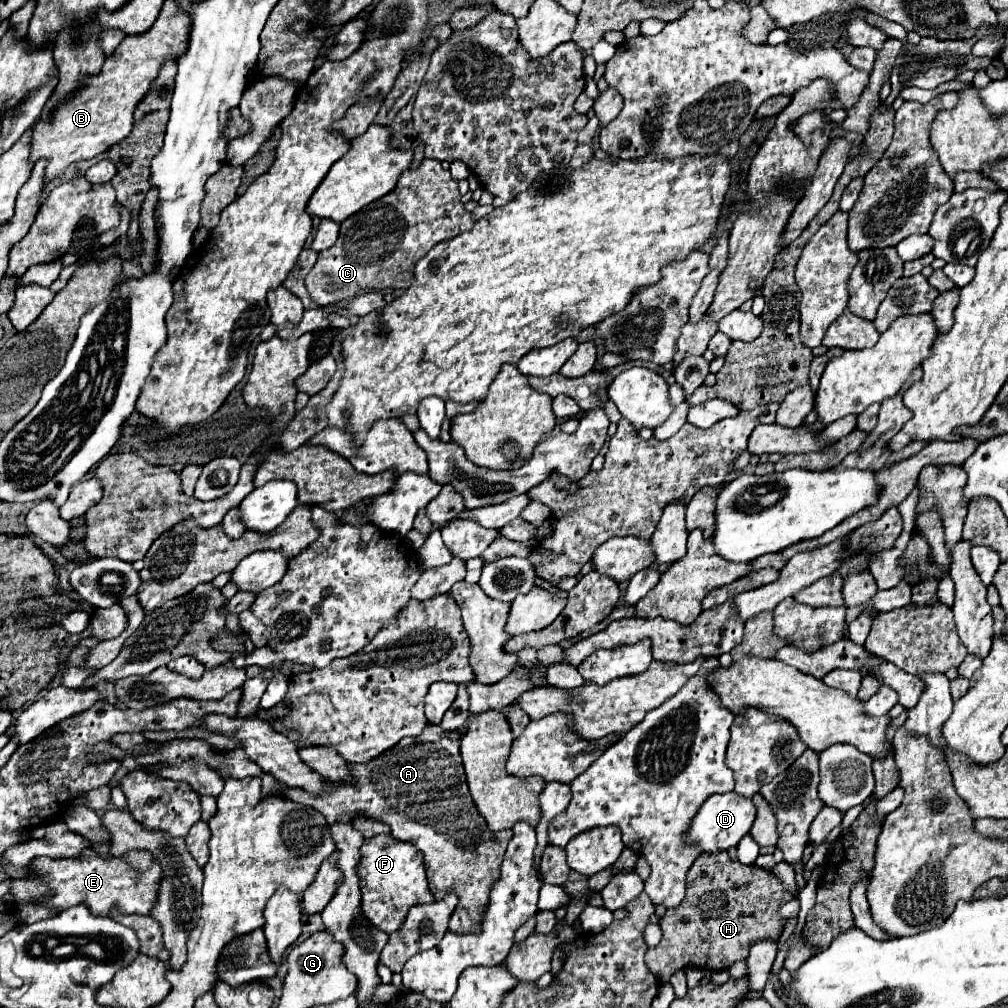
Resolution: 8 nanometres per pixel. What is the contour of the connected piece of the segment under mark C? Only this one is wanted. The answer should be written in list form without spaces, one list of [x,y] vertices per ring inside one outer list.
[[[422,160],[416,170],[402,172],[392,192],[340,224],[336,244],[318,254],[314,268],[306,276],[310,298],[318,306],[330,306],[368,292],[368,288],[408,288],[416,260],[426,256],[434,244],[468,230],[462,226],[464,216],[468,212],[460,200],[458,182],[438,160]]]

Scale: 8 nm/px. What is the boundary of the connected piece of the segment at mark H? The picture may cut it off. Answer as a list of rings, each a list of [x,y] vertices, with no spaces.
[[[720,852],[716,856],[698,856],[694,864],[688,870],[686,876],[686,896],[676,908],[668,908],[666,914],[660,920],[662,928],[662,940],[658,946],[648,948],[646,952],[646,964],[648,968],[658,976],[660,982],[668,982],[670,976],[682,968],[694,966],[704,970],[724,970],[732,964],[746,960],[748,948],[760,940],[778,940],[784,928],[784,918],[780,916],[780,908],[784,902],[792,900],[792,894],[784,890],[780,880],[756,866],[744,866],[738,860],[732,860],[728,852]]]

